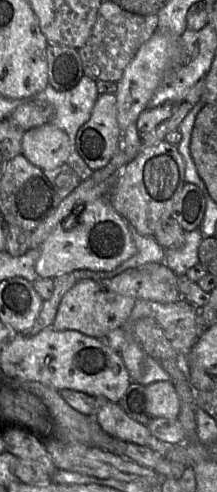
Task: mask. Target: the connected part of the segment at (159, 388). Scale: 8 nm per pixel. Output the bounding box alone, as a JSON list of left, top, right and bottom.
[146,381,180,419]

